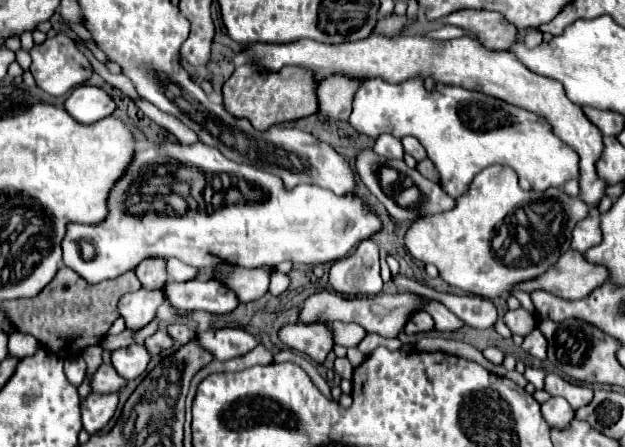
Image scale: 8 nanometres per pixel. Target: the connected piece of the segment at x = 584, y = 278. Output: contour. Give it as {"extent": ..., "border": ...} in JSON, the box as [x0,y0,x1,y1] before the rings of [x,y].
{"extent":[512,250,606,300],"border":[[[568,250],[546,270],[546,274],[520,282],[520,286],[514,286],[512,292],[522,290],[532,294],[536,290],[548,290],[550,294],[560,294],[560,298],[580,300],[586,298],[596,286],[602,286],[606,278],[606,268],[586,262],[576,250]]]}

